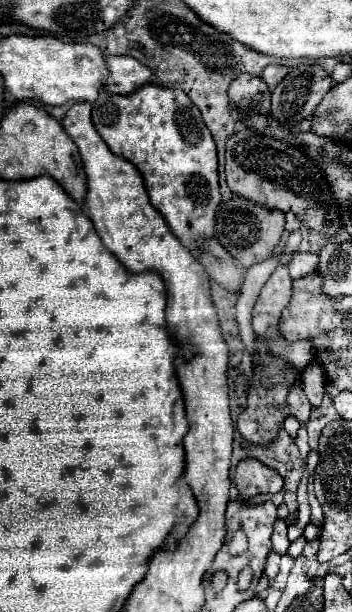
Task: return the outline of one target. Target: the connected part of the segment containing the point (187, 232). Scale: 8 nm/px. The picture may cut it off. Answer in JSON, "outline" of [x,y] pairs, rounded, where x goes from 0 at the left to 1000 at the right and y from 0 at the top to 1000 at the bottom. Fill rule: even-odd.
{"outline":[[[415,137],[358,157],[290,150],[284,160],[267,167],[261,199],[307,242],[324,252],[369,261],[398,278],[426,333],[472,356],[483,376],[506,386],[506,392],[534,408],[563,412],[568,395],[608,386],[614,343],[625,333],[625,301],[608,225],[597,222],[597,212],[585,209],[563,176],[540,167],[540,160],[517,147],[483,147],[449,137]]]}

